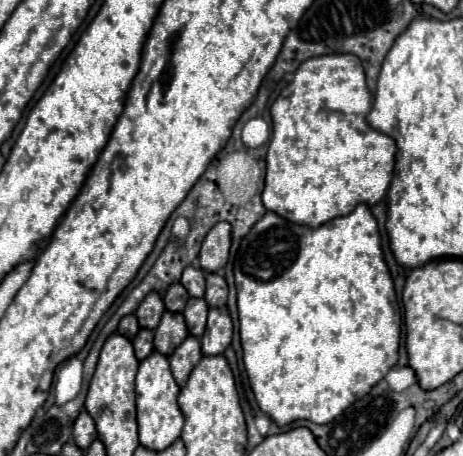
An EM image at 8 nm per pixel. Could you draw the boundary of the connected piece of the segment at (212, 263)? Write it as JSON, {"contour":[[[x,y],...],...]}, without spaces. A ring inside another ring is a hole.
{"contour":[[[218,222],[202,242],[200,250],[200,268],[204,272],[218,272],[226,266],[230,252],[230,224]]]}

